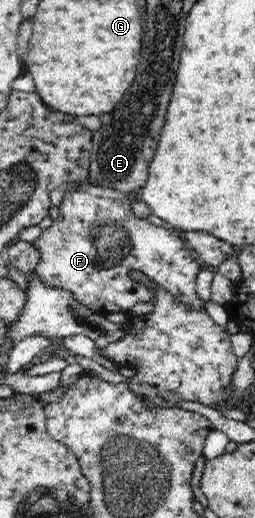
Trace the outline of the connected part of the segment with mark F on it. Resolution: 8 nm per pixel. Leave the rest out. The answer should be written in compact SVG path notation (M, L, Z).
M87 179L85 183L79 183L77 188L73 187L67 190L63 196L60 206L58 207L58 218L53 220L50 227L43 229L41 235L32 242L32 246L40 255L39 263L37 263L36 268L34 269L34 275L36 275L36 277L40 279L44 285L46 285L46 287L56 287L56 289L65 289L66 291L70 291L70 293L74 295L74 299L76 299L80 305L88 307L95 313L107 315L119 312L126 313L129 309L131 309L131 307L133 307L133 305L135 305L135 303L139 303L139 301L141 301L141 303L145 303L150 298L150 293L146 293L145 286L142 285L142 283L132 281L132 279L129 278L129 271L137 270L143 272L143 274L147 274L153 282L157 282L161 288L165 288L165 290L171 292L175 298L181 299L181 302L187 303L188 307L195 307L197 310L204 310L204 305L195 290L195 279L202 267L202 262L200 262L197 258L191 257L191 253L189 253L189 249L187 249L187 247L183 248L184 242L181 238L180 232L166 226L155 226L154 224L148 222L147 219L137 218L131 209L133 201L135 200L133 200L133 198L129 198L128 194L120 193L120 191L110 188L101 188L101 186L97 186L97 184L90 183L90 179Z

